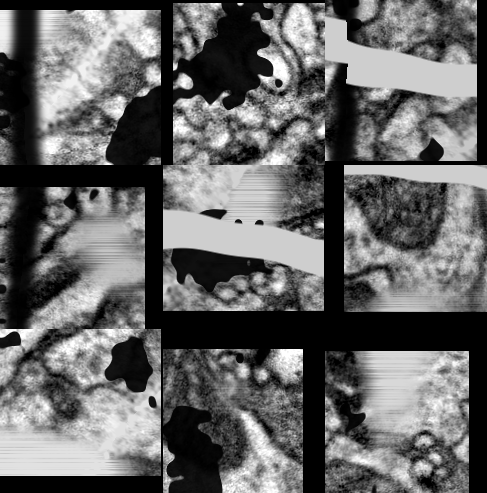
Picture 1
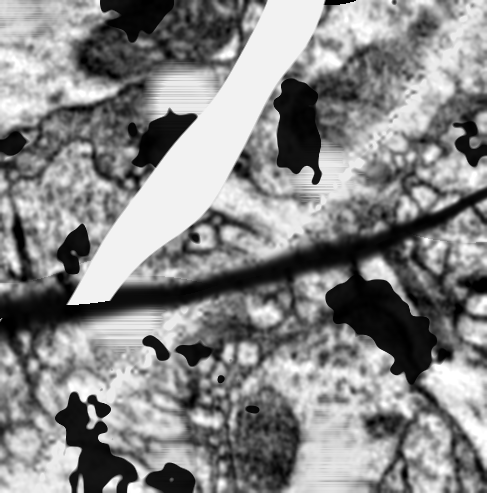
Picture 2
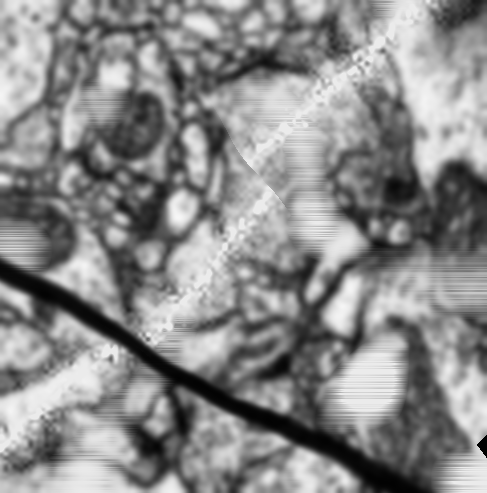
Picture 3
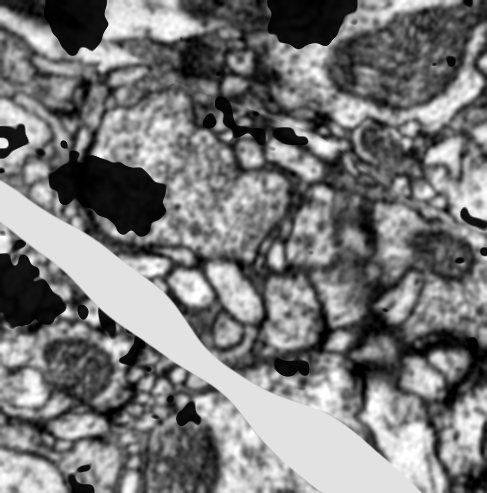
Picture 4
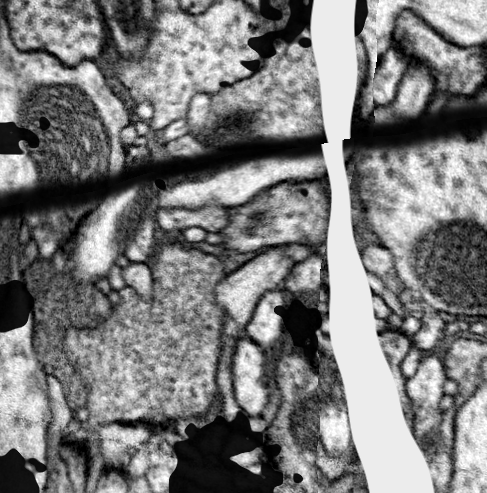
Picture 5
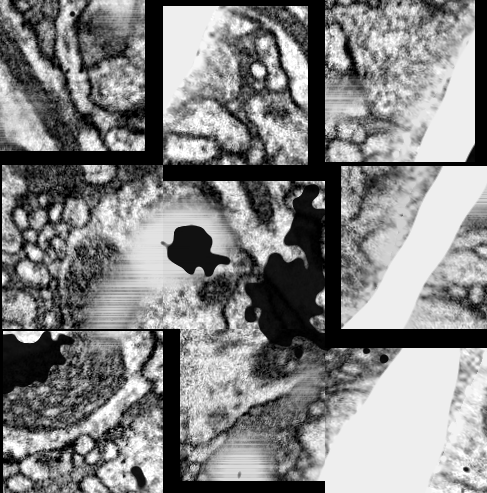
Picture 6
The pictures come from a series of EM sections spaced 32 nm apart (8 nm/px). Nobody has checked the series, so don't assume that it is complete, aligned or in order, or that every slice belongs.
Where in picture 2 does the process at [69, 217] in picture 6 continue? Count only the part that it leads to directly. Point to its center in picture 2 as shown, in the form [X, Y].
[250, 353]

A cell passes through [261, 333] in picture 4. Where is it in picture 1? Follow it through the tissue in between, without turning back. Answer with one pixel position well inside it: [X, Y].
[405, 19]

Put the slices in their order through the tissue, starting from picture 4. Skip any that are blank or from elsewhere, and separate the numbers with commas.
4, 3, 2, 5, 6, 1

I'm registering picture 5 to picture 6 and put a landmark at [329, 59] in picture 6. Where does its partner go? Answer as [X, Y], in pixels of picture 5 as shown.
[132, 445]

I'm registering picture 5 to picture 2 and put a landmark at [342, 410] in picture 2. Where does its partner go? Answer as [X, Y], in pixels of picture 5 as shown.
[453, 163]

